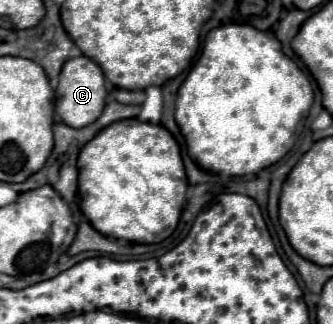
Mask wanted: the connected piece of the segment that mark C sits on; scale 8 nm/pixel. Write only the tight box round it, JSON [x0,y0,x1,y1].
[55,55,105,129]

